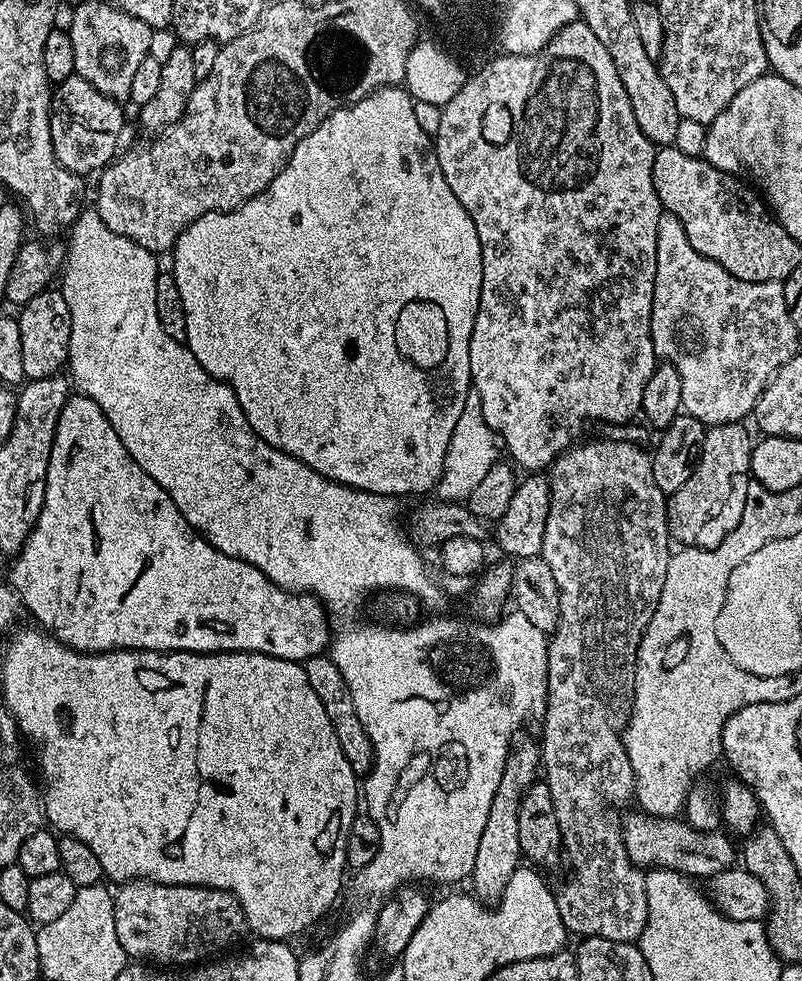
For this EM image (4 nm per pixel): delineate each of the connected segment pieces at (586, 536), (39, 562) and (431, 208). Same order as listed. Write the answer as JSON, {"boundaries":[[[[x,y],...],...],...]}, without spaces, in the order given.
{"boundaries":[[[[596,440],[593,444],[577,443],[575,446],[563,452],[558,459],[550,465],[550,471],[547,473],[548,485],[550,486],[550,514],[546,514],[546,538],[542,538],[542,550],[540,555],[544,557],[546,566],[550,566],[550,570],[554,574],[554,582],[558,582],[558,590],[560,591],[560,617],[558,618],[558,626],[556,631],[551,633],[548,641],[548,698],[542,709],[542,717],[544,716],[544,740],[539,741],[540,754],[542,757],[542,776],[550,786],[550,798],[554,802],[554,818],[558,818],[558,830],[560,831],[560,843],[562,845],[563,855],[566,857],[566,864],[572,867],[572,877],[565,882],[556,892],[556,901],[558,902],[558,914],[562,914],[562,922],[569,933],[575,934],[577,937],[585,936],[601,936],[602,938],[610,938],[614,942],[626,942],[627,944],[639,941],[642,930],[646,926],[646,914],[648,907],[646,906],[646,898],[650,895],[650,884],[646,879],[645,873],[639,864],[630,862],[630,858],[626,854],[626,846],[624,845],[624,825],[622,823],[621,813],[616,813],[616,808],[623,806],[627,800],[631,801],[636,795],[636,779],[634,778],[634,770],[630,766],[630,758],[626,754],[626,746],[624,745],[624,730],[628,726],[628,718],[632,715],[632,703],[634,702],[634,678],[636,677],[636,655],[640,649],[640,643],[644,637],[646,626],[650,622],[650,618],[654,614],[654,610],[658,606],[658,602],[662,598],[662,582],[666,582],[666,566],[670,555],[670,537],[668,535],[668,501],[662,490],[658,490],[658,486],[654,482],[654,470],[652,469],[652,458],[647,451],[643,452],[636,444],[627,444],[624,440]]],[[[83,394],[69,395],[66,406],[62,406],[62,414],[58,418],[58,430],[54,434],[54,442],[50,450],[50,466],[46,474],[48,493],[44,499],[44,505],[40,511],[40,522],[35,530],[28,535],[28,540],[15,553],[12,564],[11,587],[18,590],[22,597],[23,607],[27,615],[32,615],[37,625],[43,631],[53,635],[66,646],[70,646],[79,652],[118,652],[121,650],[135,650],[138,652],[257,652],[283,660],[295,660],[303,662],[314,654],[320,654],[329,647],[330,632],[328,636],[329,613],[322,610],[322,605],[311,594],[297,594],[288,592],[285,588],[279,588],[266,574],[257,572],[254,565],[245,560],[239,560],[233,556],[227,556],[219,552],[212,543],[200,533],[195,532],[182,518],[178,506],[130,458],[126,446],[122,446],[122,438],[114,434],[114,426],[102,414],[98,402],[91,400]]],[[[403,87],[380,88],[377,92],[371,92],[366,98],[362,98],[353,104],[347,104],[345,108],[334,110],[334,114],[327,116],[324,121],[315,128],[294,150],[294,154],[288,159],[288,165],[270,182],[266,190],[259,192],[252,200],[246,201],[242,206],[232,208],[229,212],[211,212],[202,218],[198,218],[186,230],[182,230],[180,237],[176,239],[176,247],[171,249],[172,265],[170,271],[178,282],[178,294],[182,294],[182,306],[186,314],[186,334],[184,340],[188,349],[198,358],[202,370],[206,370],[216,380],[228,384],[234,390],[238,398],[238,406],[242,406],[242,414],[246,414],[246,422],[257,432],[270,446],[298,458],[306,466],[310,466],[320,476],[325,476],[333,484],[344,484],[348,488],[356,488],[359,492],[373,492],[379,496],[420,496],[437,487],[440,483],[440,475],[444,472],[444,459],[446,450],[450,446],[450,438],[454,434],[454,426],[462,414],[462,406],[466,406],[466,398],[472,388],[472,375],[470,374],[470,334],[474,330],[474,322],[478,314],[478,302],[480,301],[480,287],[482,286],[482,250],[478,242],[478,230],[474,230],[474,222],[470,222],[470,214],[462,210],[462,202],[454,198],[454,190],[446,183],[446,174],[442,174],[442,166],[438,166],[438,158],[434,147],[433,137],[420,125],[420,116],[416,113],[417,105]]]]}

